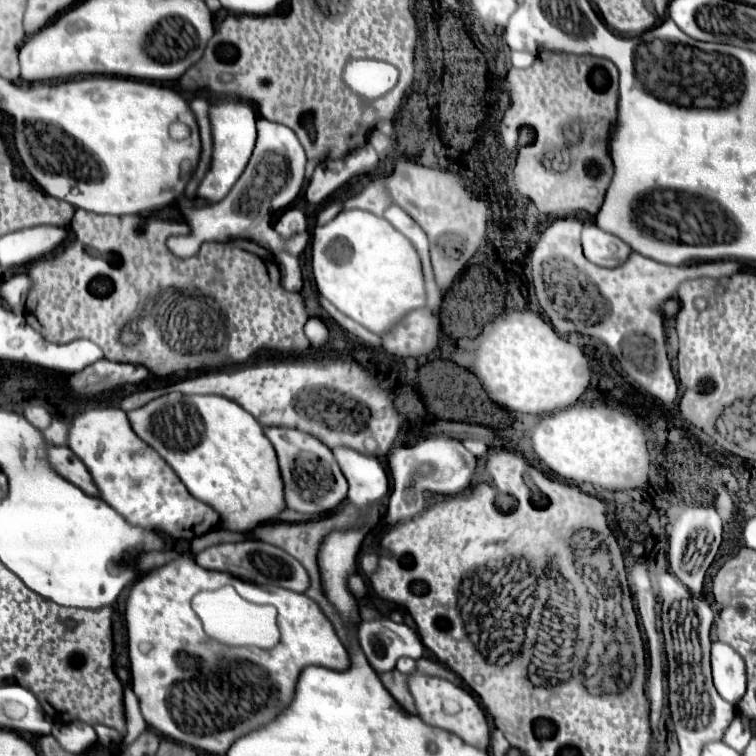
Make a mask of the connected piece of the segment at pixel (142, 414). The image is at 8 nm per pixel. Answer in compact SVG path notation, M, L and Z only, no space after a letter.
M167 393L167 395L161 395L153 401L149 401L147 405L139 407L139 409L133 409L133 411L127 411L127 417L129 417L129 423L133 427L133 431L137 433L139 439L143 439L149 447L153 447L167 463L169 467L177 473L177 477L185 483L185 487L189 489L191 495L195 495L197 499L201 499L203 503L211 505L219 515L221 515L221 521L229 523L229 525L223 525L225 529L229 531L251 531L253 527L257 527L259 523L265 523L265 521L273 521L283 509L283 481L279 477L279 467L275 465L275 449L271 447L271 443L267 441L267 437L263 437L263 427L255 421L255 417L251 417L241 405L237 403L231 403L229 399L221 397L221 395L185 395L185 393Z

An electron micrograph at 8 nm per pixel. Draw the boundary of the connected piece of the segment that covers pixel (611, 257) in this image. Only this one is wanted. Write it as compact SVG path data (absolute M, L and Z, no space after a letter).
M587 223L583 227L581 243L585 257L599 267L619 267L627 259L627 253L631 253L627 243L599 229L595 223Z

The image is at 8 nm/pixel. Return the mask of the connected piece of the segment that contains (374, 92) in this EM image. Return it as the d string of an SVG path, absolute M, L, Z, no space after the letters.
M351 59L343 67L341 79L353 95L373 103L397 83L397 69L375 59Z

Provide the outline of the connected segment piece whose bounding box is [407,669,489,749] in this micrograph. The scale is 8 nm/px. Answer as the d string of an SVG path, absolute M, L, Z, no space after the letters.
M413 669L407 675L407 687L413 695L417 715L423 719L423 723L439 727L439 729L447 729L449 733L455 733L465 743L469 743L477 749L487 749L487 745L489 745L489 723L487 723L483 707L479 705L479 701L475 699L475 695L471 691L457 687L447 679L425 675L417 669Z

